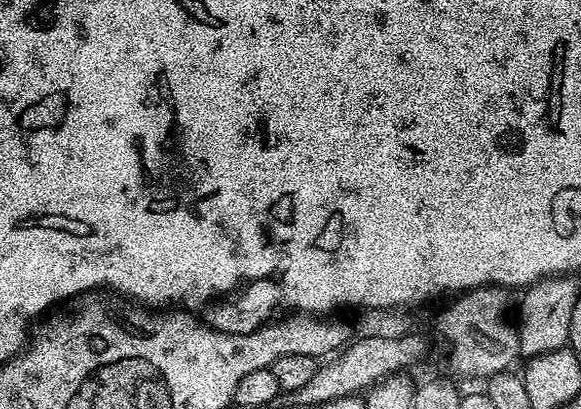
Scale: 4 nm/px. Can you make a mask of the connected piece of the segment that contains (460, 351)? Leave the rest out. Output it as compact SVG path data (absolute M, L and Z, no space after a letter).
M494 285L477 287L452 298L451 303L439 315L435 327L447 342L451 354L451 367L459 375L476 375L486 381L493 375L514 368L515 359L520 358L519 328L507 320L507 299L502 290Z

